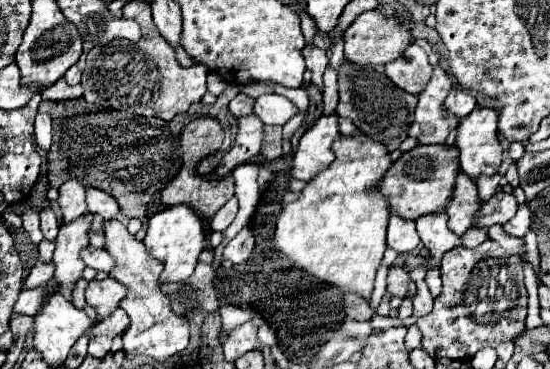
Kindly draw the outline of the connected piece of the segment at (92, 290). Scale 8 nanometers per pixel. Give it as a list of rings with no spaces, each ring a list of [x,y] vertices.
[[[113,278],[93,280],[89,282],[85,296],[87,296],[87,304],[95,308],[99,320],[103,320],[105,316],[109,316],[109,312],[119,308],[121,300],[125,298],[125,288]]]

